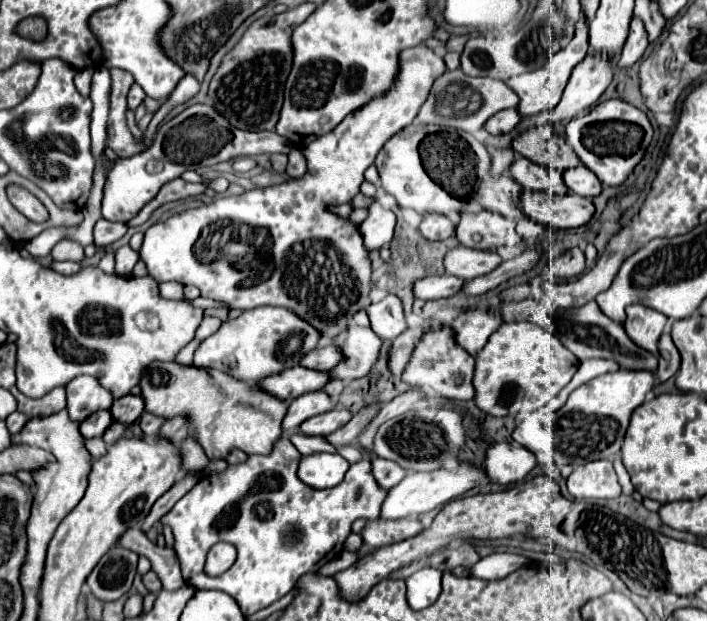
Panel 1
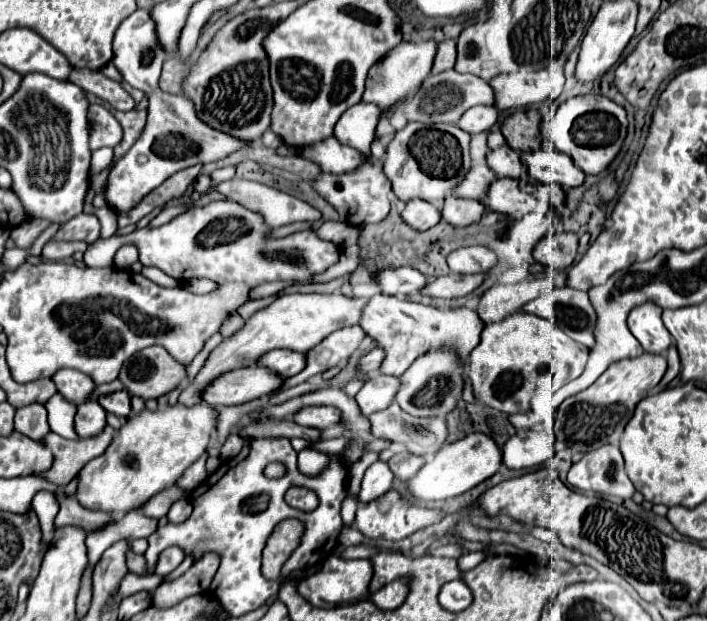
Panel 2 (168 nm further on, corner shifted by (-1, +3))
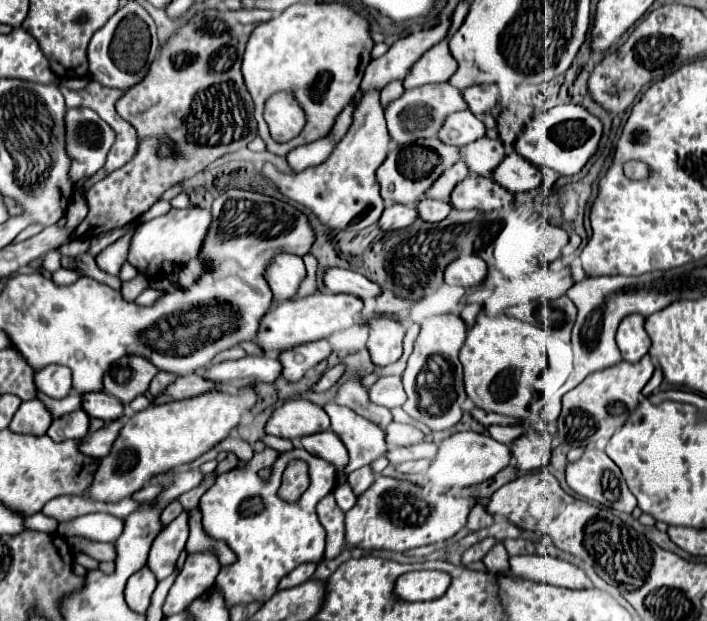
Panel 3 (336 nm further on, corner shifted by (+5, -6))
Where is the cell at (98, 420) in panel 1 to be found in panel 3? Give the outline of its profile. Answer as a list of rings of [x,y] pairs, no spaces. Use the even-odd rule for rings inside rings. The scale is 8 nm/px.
[[[79,409],[79,411],[73,411],[73,413],[65,415],[63,419],[55,421],[53,427],[61,429],[65,441],[67,441],[67,439],[83,441],[83,439],[87,437],[87,433],[89,433],[89,423],[91,423],[91,421],[89,421],[89,415],[87,415],[83,409]]]

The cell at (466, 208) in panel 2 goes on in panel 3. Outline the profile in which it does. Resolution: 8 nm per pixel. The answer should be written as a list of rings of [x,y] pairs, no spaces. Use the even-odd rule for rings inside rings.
[[[423,199],[419,203],[419,217],[427,223],[437,223],[449,217],[449,213],[453,211],[451,203],[445,201],[435,201],[435,199]]]

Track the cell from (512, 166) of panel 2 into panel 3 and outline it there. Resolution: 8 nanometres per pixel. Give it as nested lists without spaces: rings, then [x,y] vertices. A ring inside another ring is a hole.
[[[481,137],[479,141],[469,143],[465,147],[465,159],[471,173],[477,173],[481,177],[491,177],[493,171],[499,167],[499,163],[505,157],[505,147],[501,147],[501,141]]]

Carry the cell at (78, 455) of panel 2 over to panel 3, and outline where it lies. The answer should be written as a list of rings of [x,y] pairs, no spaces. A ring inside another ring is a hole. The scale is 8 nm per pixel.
[[[121,421],[105,423],[103,429],[91,433],[91,435],[83,441],[83,445],[79,447],[79,451],[81,451],[83,455],[87,455],[87,457],[93,457],[93,459],[105,457],[105,455],[111,451],[111,445],[113,445],[113,441],[117,439],[121,427],[123,427]]]

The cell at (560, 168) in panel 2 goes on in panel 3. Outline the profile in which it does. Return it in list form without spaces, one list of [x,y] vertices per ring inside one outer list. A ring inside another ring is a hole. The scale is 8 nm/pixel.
[[[509,151],[505,155],[505,161],[501,161],[501,165],[497,167],[497,173],[493,173],[493,179],[501,187],[509,189],[511,193],[533,191],[533,189],[537,189],[541,185],[545,185],[547,191],[553,191],[559,175],[555,171],[551,171],[551,169],[533,167],[519,153]]]

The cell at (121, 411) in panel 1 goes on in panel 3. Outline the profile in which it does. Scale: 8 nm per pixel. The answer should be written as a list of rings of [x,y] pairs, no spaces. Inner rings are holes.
[[[89,393],[83,397],[83,409],[89,417],[103,421],[117,421],[123,417],[123,403],[107,393]]]

